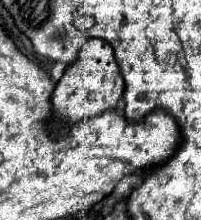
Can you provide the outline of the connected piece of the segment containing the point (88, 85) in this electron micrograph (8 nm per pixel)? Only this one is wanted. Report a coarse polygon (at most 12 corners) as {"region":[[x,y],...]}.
{"region":[[90,38],[52,104],[74,124],[116,108],[124,80],[112,46]]}

